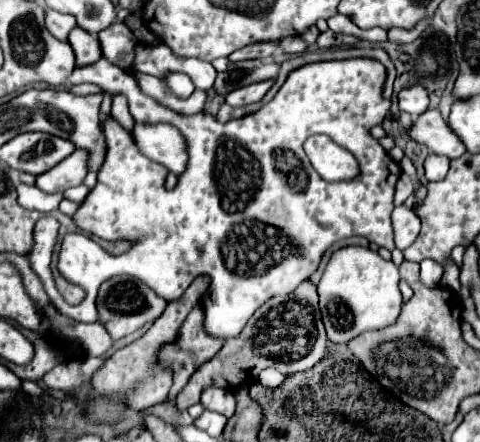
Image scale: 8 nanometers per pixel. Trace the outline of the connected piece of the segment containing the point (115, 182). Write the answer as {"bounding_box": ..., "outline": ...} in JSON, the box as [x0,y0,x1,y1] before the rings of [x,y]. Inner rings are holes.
{"bounding_box":[26,57,402,341],"outline":[[[104,57],[94,65],[76,67],[68,77],[68,81],[72,85],[94,83],[102,87],[106,93],[124,93],[128,97],[130,113],[136,123],[174,125],[186,141],[188,165],[186,165],[186,171],[178,177],[176,187],[172,191],[166,191],[164,177],[168,169],[142,157],[130,133],[124,131],[116,119],[112,117],[106,119],[106,125],[104,125],[106,145],[108,145],[106,161],[98,171],[96,187],[88,193],[88,197],[78,207],[74,221],[84,233],[92,233],[106,241],[130,239],[130,241],[136,241],[136,245],[128,253],[114,257],[104,247],[100,247],[94,239],[83,236],[81,232],[66,234],[58,253],[56,267],[66,281],[78,285],[86,293],[82,303],[68,305],[64,303],[58,289],[54,287],[54,279],[50,273],[50,255],[56,243],[58,225],[56,225],[56,219],[42,217],[34,227],[34,245],[26,257],[30,261],[32,271],[42,281],[50,303],[62,315],[80,323],[94,323],[98,319],[96,315],[98,285],[112,276],[132,275],[144,281],[160,297],[178,299],[188,289],[188,285],[196,275],[210,275],[212,277],[210,289],[202,297],[202,307],[206,313],[206,331],[226,341],[230,337],[236,337],[242,331],[242,327],[252,317],[254,309],[262,305],[262,301],[268,301],[274,295],[292,293],[300,281],[308,279],[318,269],[320,257],[332,243],[344,237],[362,235],[370,243],[376,243],[390,251],[394,249],[390,213],[394,209],[394,203],[392,203],[394,185],[402,171],[400,171],[400,165],[388,155],[388,151],[370,135],[370,129],[374,125],[382,125],[382,121],[390,115],[390,107],[392,107],[392,101],[382,97],[386,67],[378,59],[354,57],[354,59],[342,59],[342,61],[322,61],[322,63],[304,65],[288,75],[286,83],[280,87],[280,91],[270,103],[266,103],[264,107],[260,107],[250,115],[232,119],[228,123],[220,123],[216,121],[216,117],[208,113],[186,117],[166,109],[156,99],[144,95],[130,73],[112,65]],[[318,133],[328,135],[332,141],[336,141],[356,157],[360,165],[360,175],[354,181],[328,183],[316,171],[312,171],[312,165],[302,145],[310,135],[318,135]],[[252,219],[270,221],[270,225],[278,225],[278,229],[252,229]]]}

